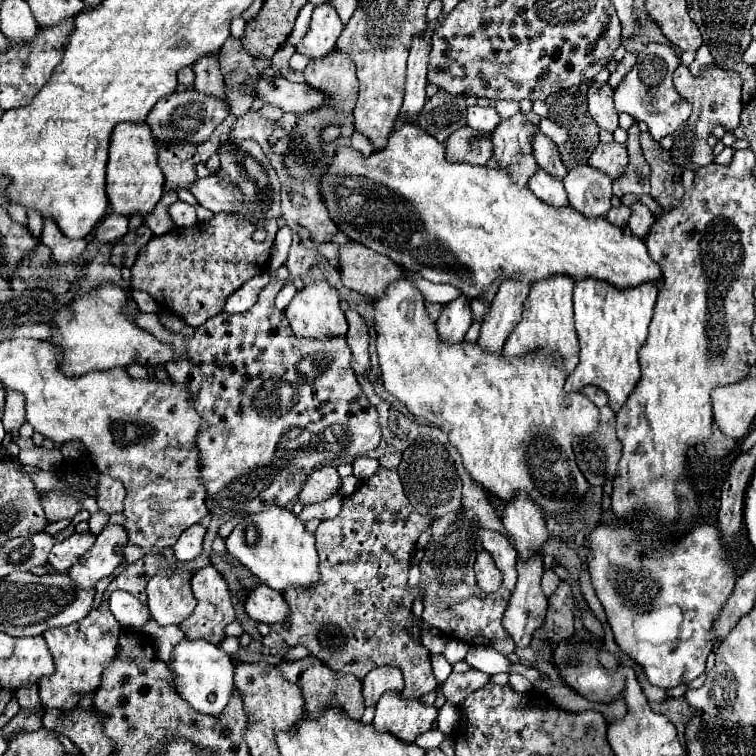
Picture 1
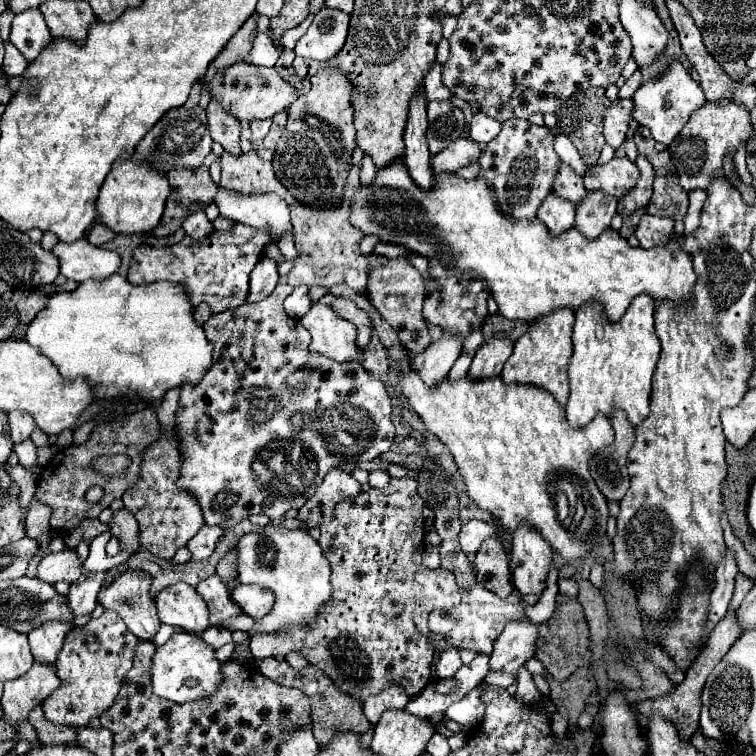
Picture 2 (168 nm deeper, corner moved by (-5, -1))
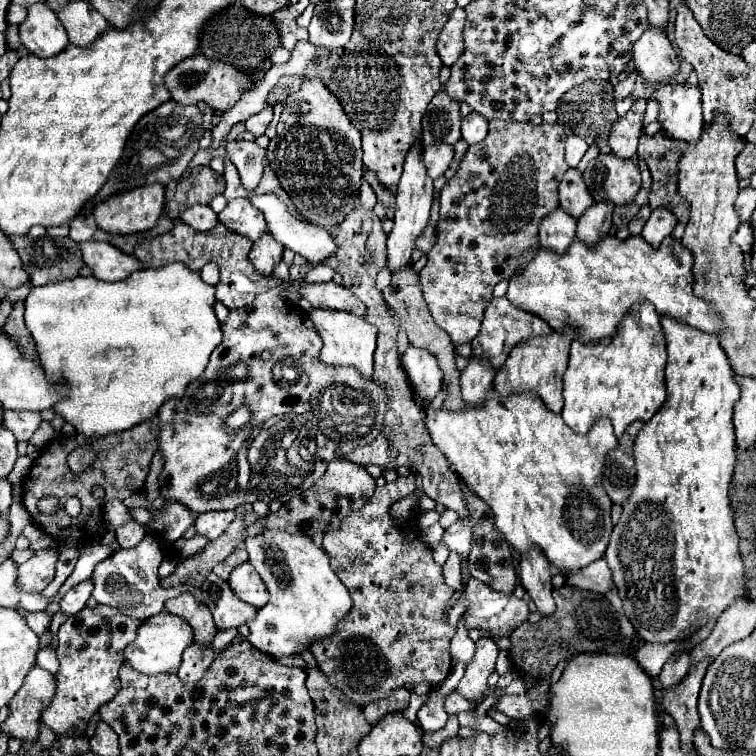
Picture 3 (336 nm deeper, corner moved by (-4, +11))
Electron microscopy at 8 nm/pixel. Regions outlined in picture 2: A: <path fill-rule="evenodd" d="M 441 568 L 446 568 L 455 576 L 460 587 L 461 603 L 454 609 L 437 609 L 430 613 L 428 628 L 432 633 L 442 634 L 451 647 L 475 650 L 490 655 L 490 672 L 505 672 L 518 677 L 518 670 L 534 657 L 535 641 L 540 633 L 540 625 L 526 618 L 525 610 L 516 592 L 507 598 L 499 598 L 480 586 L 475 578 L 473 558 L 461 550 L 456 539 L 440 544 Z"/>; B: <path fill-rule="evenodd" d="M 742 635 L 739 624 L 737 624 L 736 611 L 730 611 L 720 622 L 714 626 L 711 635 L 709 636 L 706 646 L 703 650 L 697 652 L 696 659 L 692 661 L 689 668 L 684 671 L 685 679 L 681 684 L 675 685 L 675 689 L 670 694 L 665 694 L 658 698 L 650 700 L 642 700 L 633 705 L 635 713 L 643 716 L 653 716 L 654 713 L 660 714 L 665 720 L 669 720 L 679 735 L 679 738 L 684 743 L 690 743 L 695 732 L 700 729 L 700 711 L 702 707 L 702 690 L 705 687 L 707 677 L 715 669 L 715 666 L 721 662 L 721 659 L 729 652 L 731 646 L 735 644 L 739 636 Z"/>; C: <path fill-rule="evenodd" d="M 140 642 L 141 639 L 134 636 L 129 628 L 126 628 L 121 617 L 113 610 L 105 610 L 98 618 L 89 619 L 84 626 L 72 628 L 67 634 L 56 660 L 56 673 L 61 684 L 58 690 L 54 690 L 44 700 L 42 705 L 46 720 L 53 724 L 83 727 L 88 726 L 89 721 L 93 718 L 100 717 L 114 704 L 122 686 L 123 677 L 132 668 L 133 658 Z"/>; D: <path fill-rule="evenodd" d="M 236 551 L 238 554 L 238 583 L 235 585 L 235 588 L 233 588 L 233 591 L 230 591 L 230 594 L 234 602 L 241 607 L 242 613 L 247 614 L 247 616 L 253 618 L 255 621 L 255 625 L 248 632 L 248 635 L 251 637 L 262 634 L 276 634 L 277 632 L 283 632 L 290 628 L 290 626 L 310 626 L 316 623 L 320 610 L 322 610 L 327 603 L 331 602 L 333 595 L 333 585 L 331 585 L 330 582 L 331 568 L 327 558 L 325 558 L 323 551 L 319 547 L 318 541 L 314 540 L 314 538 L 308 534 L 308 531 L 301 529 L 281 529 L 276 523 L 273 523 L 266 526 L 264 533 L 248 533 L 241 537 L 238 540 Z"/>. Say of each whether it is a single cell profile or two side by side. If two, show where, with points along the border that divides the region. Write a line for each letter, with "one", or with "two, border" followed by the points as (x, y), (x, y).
A: two, border (526, 618), (510, 621), (494, 640), (490, 654)
B: one
C: one
D: two, border (238, 583), (260, 584), (270, 589), (274, 595), (272, 608), (267, 614), (255, 621)

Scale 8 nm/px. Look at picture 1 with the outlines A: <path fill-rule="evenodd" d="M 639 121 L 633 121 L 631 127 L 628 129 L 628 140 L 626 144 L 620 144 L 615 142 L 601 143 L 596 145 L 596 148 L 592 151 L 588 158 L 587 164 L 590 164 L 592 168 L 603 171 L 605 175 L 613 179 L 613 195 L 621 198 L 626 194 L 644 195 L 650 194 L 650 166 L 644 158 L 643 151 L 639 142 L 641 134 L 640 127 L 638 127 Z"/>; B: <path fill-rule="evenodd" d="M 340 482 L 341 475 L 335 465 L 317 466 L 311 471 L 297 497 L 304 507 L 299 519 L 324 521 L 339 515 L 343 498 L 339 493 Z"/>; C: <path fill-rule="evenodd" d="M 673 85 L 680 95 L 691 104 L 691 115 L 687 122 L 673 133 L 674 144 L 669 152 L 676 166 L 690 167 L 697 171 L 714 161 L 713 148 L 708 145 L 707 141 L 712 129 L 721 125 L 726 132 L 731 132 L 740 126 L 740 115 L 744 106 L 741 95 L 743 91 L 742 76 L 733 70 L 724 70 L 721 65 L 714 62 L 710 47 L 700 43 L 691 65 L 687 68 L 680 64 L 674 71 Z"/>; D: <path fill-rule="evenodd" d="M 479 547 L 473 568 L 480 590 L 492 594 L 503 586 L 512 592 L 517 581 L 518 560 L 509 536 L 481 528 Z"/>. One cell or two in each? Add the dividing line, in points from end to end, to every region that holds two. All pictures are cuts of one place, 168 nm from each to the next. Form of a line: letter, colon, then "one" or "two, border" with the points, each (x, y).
A: two, border (625, 144), (627, 163), (623, 172), (613, 180)
B: two, border (338, 492), (334, 492), (323, 500), (307, 502), (303, 505)
C: two, border (713, 62), (708, 63), (697, 74), (694, 74), (688, 68)
D: two, border (480, 549), (484, 549), (491, 556), (495, 567), (500, 573), (501, 585)

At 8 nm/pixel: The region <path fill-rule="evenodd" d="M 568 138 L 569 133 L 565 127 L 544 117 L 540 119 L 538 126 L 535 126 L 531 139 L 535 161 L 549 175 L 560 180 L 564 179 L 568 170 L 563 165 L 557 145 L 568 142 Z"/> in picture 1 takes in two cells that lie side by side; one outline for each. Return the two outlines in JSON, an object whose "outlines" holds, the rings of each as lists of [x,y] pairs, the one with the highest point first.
{"outlines":[[[[541,118],[537,127],[539,131],[544,133],[546,137],[549,137],[554,144],[558,145],[568,142],[569,133],[567,129],[549,118]]],[[[535,126],[534,134],[531,139],[532,150],[535,161],[542,169],[546,170],[553,178],[560,180],[567,175],[567,167],[563,165],[557,144],[552,143],[549,137],[541,133],[537,126]]]]}

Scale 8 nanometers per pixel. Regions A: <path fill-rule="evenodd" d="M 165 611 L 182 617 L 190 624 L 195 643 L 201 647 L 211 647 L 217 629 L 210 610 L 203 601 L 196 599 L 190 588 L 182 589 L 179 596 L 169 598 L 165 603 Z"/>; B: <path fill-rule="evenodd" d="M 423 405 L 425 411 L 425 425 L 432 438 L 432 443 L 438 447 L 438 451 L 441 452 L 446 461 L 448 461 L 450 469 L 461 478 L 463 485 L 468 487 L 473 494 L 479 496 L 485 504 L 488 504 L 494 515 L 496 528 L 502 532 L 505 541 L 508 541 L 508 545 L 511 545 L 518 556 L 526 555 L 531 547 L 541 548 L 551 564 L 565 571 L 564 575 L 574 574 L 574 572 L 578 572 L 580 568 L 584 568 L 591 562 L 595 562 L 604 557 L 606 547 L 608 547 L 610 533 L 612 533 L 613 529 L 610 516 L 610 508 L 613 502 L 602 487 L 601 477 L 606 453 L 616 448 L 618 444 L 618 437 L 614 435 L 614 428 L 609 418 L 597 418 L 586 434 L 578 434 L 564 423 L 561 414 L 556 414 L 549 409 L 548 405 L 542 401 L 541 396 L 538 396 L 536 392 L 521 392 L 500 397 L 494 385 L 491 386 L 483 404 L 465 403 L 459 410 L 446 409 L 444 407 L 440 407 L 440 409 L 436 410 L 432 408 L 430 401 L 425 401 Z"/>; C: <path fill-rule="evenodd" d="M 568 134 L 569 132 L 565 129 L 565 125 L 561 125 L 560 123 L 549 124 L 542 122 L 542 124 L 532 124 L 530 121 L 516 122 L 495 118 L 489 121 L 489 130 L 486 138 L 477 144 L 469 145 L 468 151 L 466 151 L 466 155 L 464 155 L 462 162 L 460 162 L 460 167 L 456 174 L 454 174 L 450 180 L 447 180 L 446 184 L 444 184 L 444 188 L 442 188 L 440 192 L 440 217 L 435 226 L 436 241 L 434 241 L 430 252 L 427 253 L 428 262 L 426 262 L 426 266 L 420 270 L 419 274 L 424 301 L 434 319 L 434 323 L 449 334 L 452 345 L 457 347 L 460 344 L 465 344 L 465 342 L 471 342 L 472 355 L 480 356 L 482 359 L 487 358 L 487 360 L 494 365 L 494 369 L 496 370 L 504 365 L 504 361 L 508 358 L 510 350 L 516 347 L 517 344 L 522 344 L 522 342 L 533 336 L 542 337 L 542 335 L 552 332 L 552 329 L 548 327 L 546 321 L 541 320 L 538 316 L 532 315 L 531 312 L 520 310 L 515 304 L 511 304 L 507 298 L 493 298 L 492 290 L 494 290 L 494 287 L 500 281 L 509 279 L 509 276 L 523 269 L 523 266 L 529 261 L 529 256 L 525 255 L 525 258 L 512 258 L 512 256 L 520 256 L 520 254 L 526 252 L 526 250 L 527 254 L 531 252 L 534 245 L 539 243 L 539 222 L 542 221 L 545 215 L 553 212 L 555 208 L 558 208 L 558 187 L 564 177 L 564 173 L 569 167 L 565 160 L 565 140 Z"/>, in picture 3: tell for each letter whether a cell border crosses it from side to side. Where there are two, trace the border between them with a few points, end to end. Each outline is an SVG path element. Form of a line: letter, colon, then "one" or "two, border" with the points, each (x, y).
A: one
B: one
C: two, border (493, 299), (485, 307), (479, 330), (471, 341)

